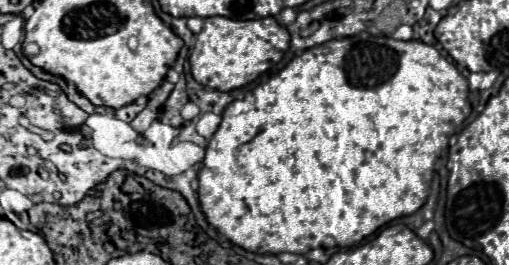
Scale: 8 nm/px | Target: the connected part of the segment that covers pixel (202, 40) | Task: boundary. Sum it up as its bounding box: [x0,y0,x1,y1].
[192,16,288,92]

